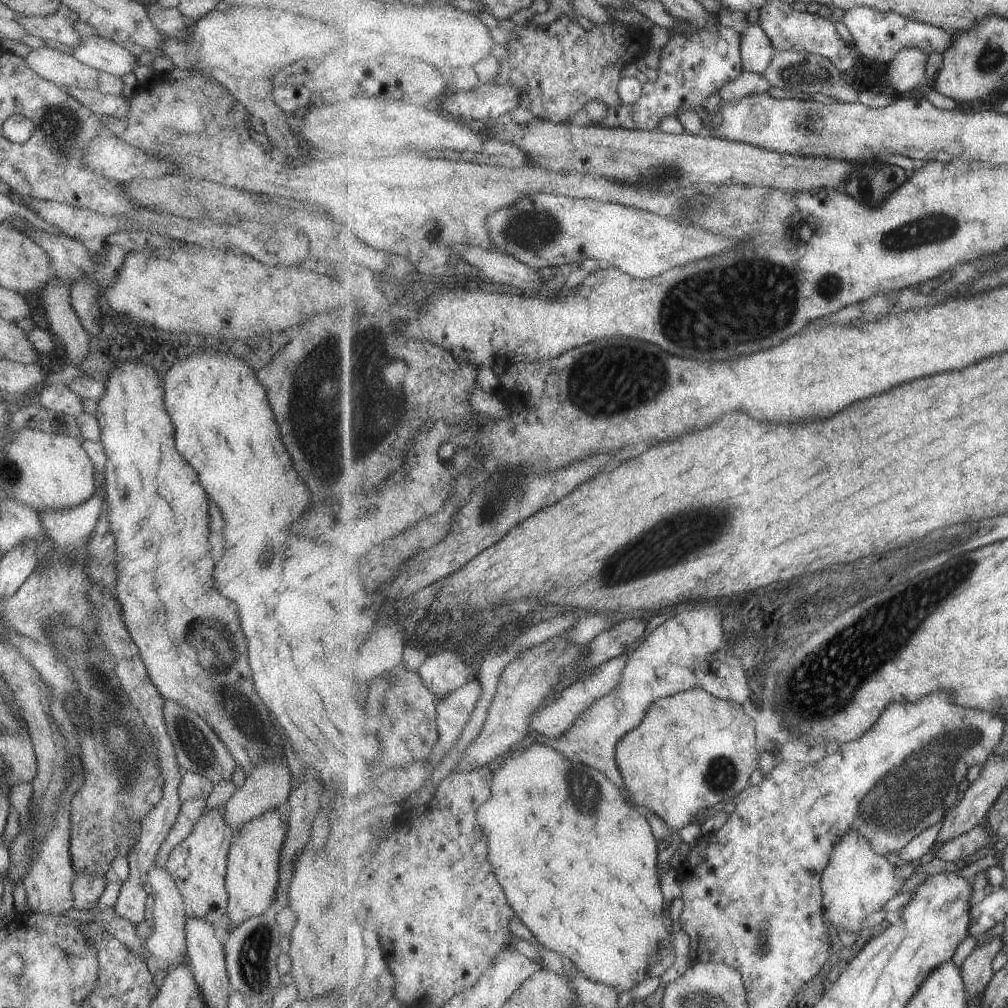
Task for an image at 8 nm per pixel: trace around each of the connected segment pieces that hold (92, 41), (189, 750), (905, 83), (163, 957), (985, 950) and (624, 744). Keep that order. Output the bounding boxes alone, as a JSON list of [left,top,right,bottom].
[[71,37,136,77],[163,699,235,784],[885,48,929,96],[144,858,186,968],[962,936,1004,998],[616,688,759,831]]

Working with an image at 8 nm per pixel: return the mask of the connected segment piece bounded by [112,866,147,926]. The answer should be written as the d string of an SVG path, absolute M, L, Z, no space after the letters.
M135 866L129 868L129 878L122 882L117 899L113 904L113 911L123 919L127 919L133 926L145 920L145 901L147 894L141 886L139 872Z

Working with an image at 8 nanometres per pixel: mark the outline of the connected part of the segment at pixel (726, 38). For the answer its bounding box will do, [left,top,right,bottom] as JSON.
[591,22,744,130]

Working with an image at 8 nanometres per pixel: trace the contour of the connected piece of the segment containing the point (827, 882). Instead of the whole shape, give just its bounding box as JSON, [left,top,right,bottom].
[823,829,905,934]

